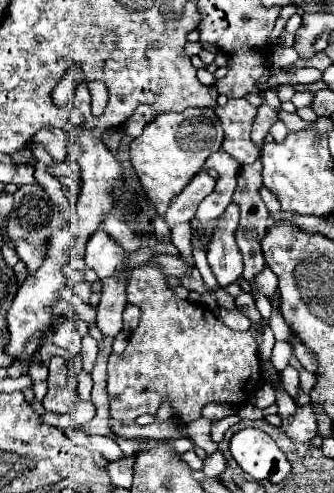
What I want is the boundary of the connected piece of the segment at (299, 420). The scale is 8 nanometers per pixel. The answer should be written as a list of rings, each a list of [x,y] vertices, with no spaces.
[[[311,405],[299,407],[297,413],[289,419],[283,419],[285,433],[295,441],[309,441],[317,435],[317,421]]]

